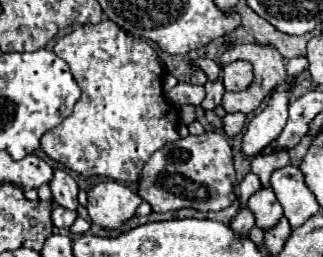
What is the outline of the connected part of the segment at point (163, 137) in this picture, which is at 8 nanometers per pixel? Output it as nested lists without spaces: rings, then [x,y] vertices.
[[[102,18],[96,26],[80,26],[62,36],[54,44],[54,52],[68,62],[74,80],[78,82],[82,96],[74,104],[72,114],[40,138],[40,148],[56,162],[84,176],[106,176],[118,182],[136,182],[144,162],[168,142],[178,140],[178,110],[168,106],[162,92],[164,68],[158,52],[140,38],[130,36],[120,26]]]

